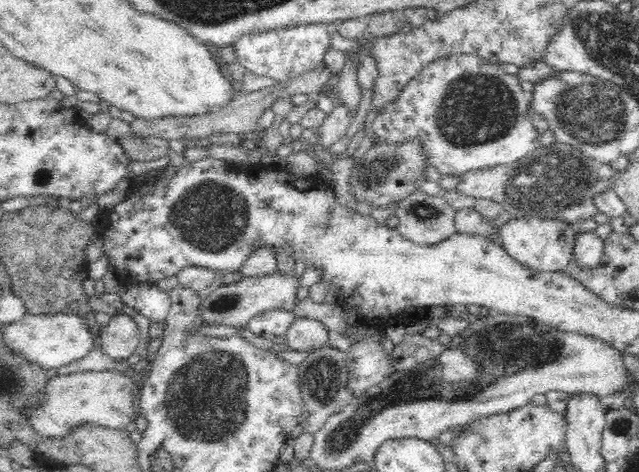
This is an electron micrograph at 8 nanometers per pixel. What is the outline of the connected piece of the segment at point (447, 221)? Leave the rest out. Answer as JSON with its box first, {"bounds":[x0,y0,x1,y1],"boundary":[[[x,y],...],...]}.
{"bounds":[395,191,457,245],"boundary":[[[421,191],[415,192],[399,203],[395,213],[399,218],[398,232],[413,243],[433,245],[457,232],[455,227],[456,209],[440,195],[431,196]]]}

